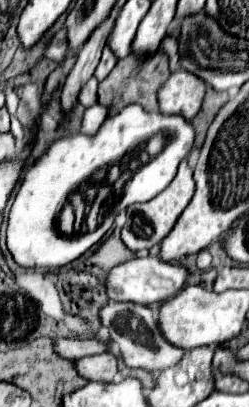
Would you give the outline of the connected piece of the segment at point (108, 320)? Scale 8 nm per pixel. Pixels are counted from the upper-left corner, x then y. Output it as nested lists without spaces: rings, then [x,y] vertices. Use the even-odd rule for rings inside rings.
[[[109,302],[99,310],[101,326],[105,324],[109,330],[109,340],[119,346],[119,352],[129,368],[143,368],[147,372],[165,370],[167,366],[175,366],[183,356],[183,350],[171,346],[159,328],[155,326],[155,314],[147,306],[139,306],[135,302]]]

